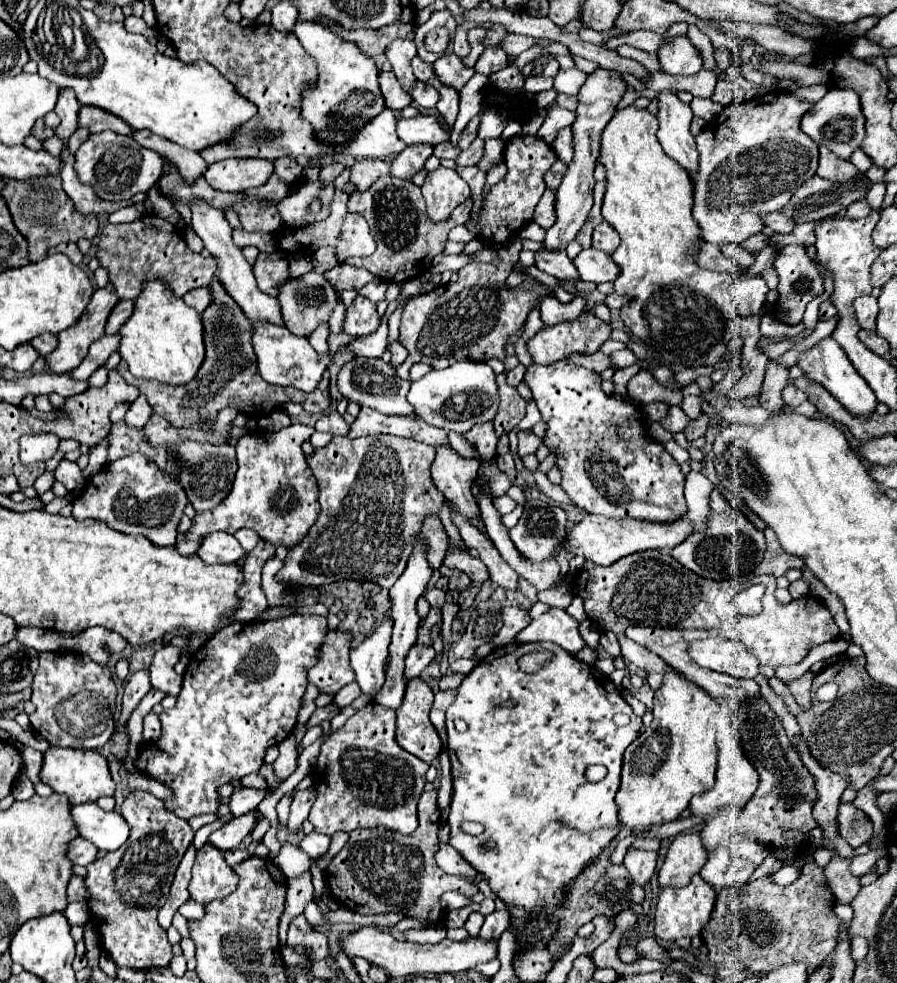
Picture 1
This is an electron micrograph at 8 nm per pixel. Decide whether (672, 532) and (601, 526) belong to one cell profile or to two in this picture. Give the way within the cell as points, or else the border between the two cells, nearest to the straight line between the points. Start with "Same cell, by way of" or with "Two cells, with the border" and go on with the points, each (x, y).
Same cell, by way of (605, 527)

